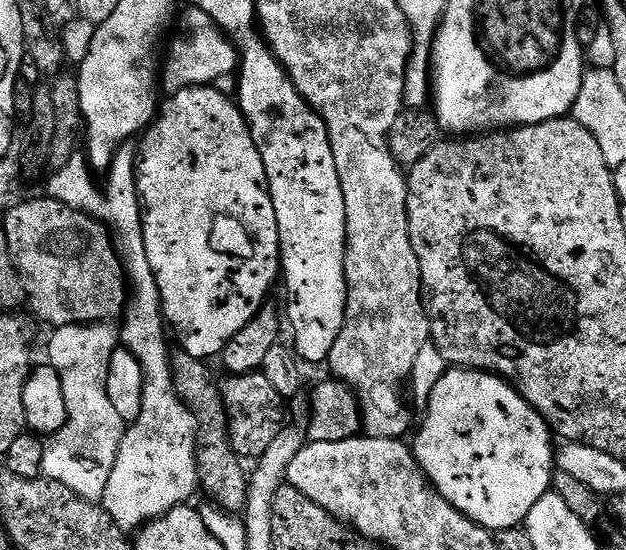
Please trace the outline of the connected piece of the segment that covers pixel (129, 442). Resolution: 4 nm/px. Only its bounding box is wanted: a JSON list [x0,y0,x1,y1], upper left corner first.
[45,140,199,532]

